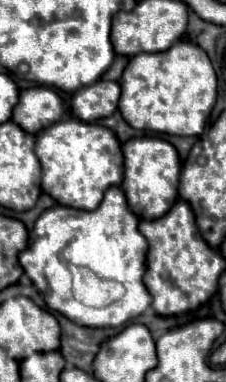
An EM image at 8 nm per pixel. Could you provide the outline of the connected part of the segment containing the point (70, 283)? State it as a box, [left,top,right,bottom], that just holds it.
[19,187,151,327]

